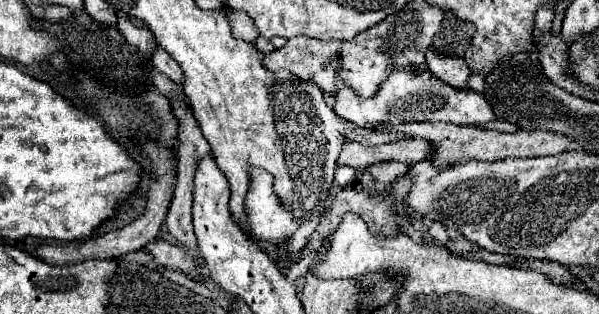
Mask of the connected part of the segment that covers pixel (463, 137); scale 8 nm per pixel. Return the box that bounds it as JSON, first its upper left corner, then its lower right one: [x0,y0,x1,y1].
[380,123,570,165]

